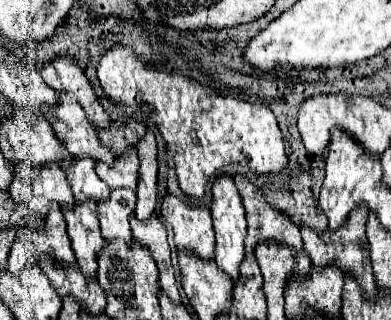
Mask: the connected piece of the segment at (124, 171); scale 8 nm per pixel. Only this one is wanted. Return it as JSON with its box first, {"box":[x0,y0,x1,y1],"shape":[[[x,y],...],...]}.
{"box":[96,153,138,191],"shape":[[[128,153],[126,157],[120,157],[114,161],[114,167],[108,165],[96,165],[96,173],[110,185],[110,189],[128,187],[136,191],[138,185],[138,153]]]}

